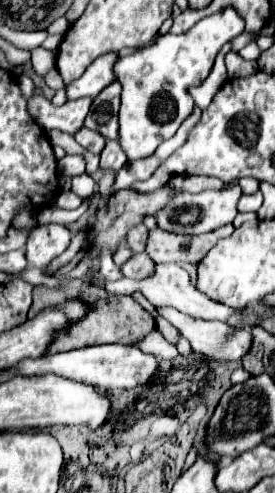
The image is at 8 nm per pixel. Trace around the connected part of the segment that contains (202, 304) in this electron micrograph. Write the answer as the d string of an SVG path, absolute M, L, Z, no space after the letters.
M157 264L155 266L155 272L145 278L145 280L133 280L130 278L122 278L117 281L110 281L106 283L105 290L111 295L127 295L130 296L133 292L143 292L143 296L155 306L155 308L161 308L161 306L173 306L181 312L185 312L187 316L193 316L193 318L203 318L203 320L227 320L231 318L233 314L239 314L241 310L239 308L231 308L231 306L223 306L221 302L215 302L211 298L207 298L205 294L201 294L189 280L189 274L175 266L175 264Z

